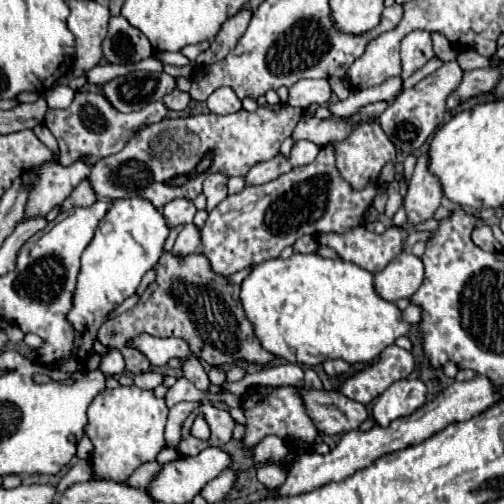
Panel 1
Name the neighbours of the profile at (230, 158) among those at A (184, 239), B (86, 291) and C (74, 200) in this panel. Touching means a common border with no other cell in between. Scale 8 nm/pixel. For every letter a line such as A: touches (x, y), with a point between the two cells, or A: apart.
A: apart
B: touches (139, 197)
C: touches (92, 188)

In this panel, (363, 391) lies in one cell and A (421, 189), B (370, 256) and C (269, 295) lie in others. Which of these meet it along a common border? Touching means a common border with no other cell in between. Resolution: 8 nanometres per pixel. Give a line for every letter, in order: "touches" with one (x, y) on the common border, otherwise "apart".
A: apart
B: apart
C: touches (380, 353)

